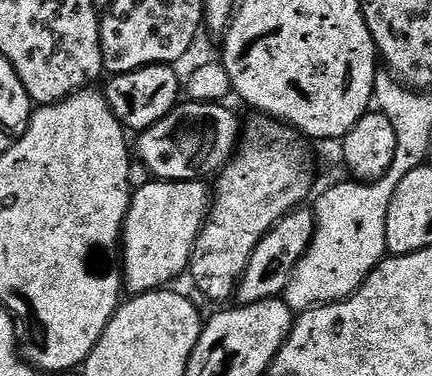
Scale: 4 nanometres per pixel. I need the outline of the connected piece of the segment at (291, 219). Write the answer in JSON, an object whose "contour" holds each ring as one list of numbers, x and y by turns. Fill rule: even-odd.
{"contour":[[305,210,289,212,261,238,259,245,251,253,251,261,237,285,235,299,240,306,246,307,264,299,276,299,284,292,295,265,305,256,305,250,313,240,315,215,312,210]]}

